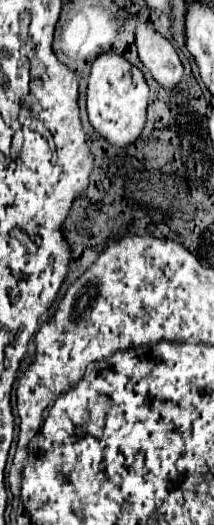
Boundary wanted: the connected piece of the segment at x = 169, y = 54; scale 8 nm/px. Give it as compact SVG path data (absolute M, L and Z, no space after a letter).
M151 21L137 25L135 45L141 63L151 71L155 81L165 89L175 89L183 77L183 65L173 45L153 27Z

